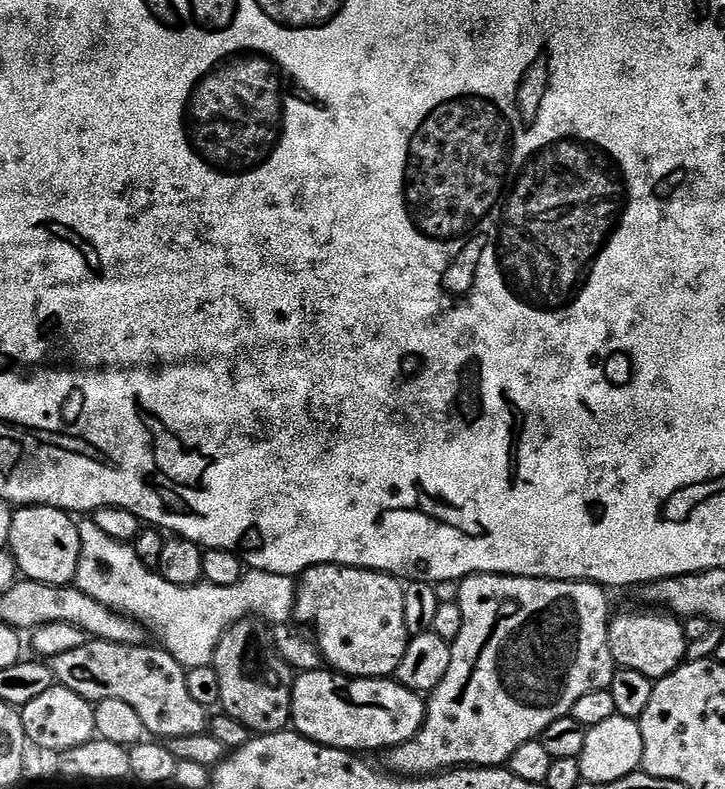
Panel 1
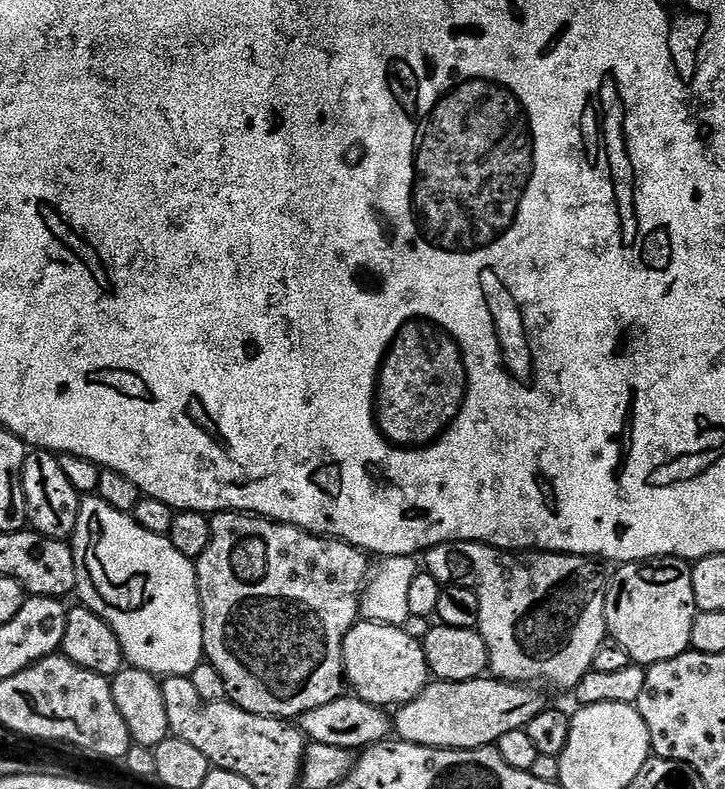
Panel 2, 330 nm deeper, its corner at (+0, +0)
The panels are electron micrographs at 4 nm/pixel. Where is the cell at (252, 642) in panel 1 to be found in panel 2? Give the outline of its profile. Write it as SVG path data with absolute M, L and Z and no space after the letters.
M218 512L211 517L211 521L210 542L206 546L206 550L202 550L202 554L194 561L196 581L200 591L204 654L207 660L203 664L194 666L191 674L194 690L198 690L198 695L206 698L206 702L229 699L250 714L281 718L299 718L306 710L326 706L326 702L334 702L339 696L345 695L344 636L358 620L358 597L363 584L370 576L370 568L368 572L369 557L361 549L347 544L344 540L335 540L333 536L316 536L298 526L267 520L265 516L254 516L246 512Z

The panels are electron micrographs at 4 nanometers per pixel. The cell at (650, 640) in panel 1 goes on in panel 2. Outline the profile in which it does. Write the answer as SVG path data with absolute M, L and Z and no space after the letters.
M657 556L654 560L641 560L634 564L620 564L617 572L607 577L608 589L604 599L604 613L606 614L606 626L608 636L619 642L630 654L633 664L651 666L658 662L666 662L670 658L678 658L682 653L689 651L692 646L692 631L694 630L694 618L697 614L696 599L694 598L694 582L692 581L692 564L687 560L679 560L677 556Z

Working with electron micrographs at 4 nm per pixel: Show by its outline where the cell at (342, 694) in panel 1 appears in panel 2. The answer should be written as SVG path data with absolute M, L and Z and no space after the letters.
M495 678L466 682L430 682L419 696L395 709L394 732L407 744L421 744L427 748L486 748L495 745L496 740L502 738L502 734L527 726L546 707L543 694L536 688L539 687L528 682L509 682Z

